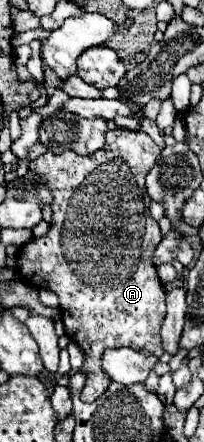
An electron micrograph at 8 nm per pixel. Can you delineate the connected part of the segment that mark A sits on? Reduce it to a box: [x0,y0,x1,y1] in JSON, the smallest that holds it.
[16,129,166,403]

